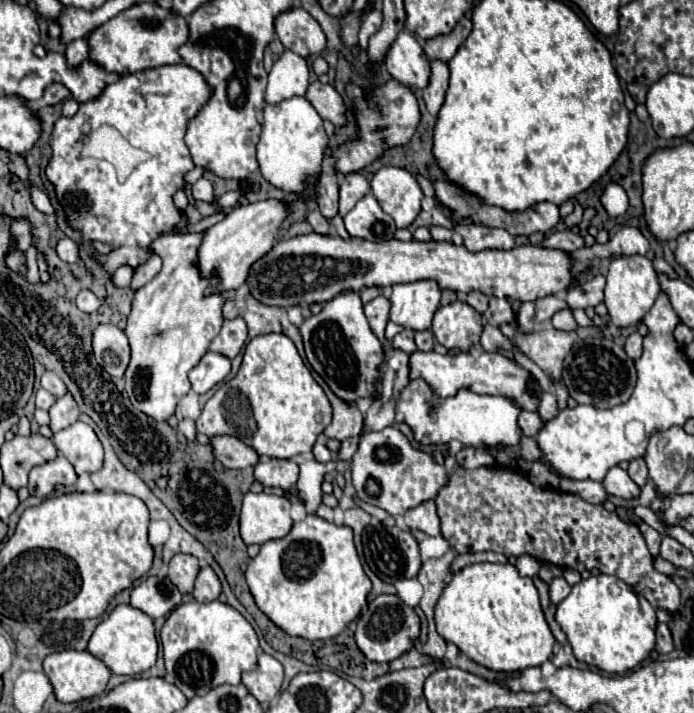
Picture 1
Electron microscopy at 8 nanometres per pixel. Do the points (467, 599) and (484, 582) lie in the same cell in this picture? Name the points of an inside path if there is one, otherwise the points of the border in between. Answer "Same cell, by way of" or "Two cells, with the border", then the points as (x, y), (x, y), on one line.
Same cell, by way of (473, 593)

